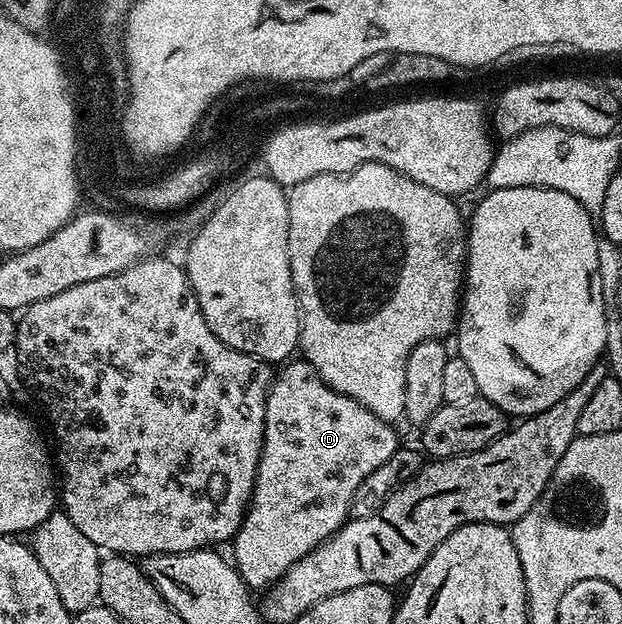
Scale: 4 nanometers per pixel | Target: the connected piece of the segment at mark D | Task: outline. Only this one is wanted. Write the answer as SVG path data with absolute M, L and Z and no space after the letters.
M289 360L275 371L266 396L264 443L252 500L244 514L244 523L230 543L231 561L249 591L267 591L290 567L298 564L302 556L314 552L318 544L334 536L334 532L348 521L358 484L362 484L374 468L382 468L398 448L396 434L392 430L395 430L393 423L383 422L370 412L370 408L358 404L358 400L325 384L310 363Z

